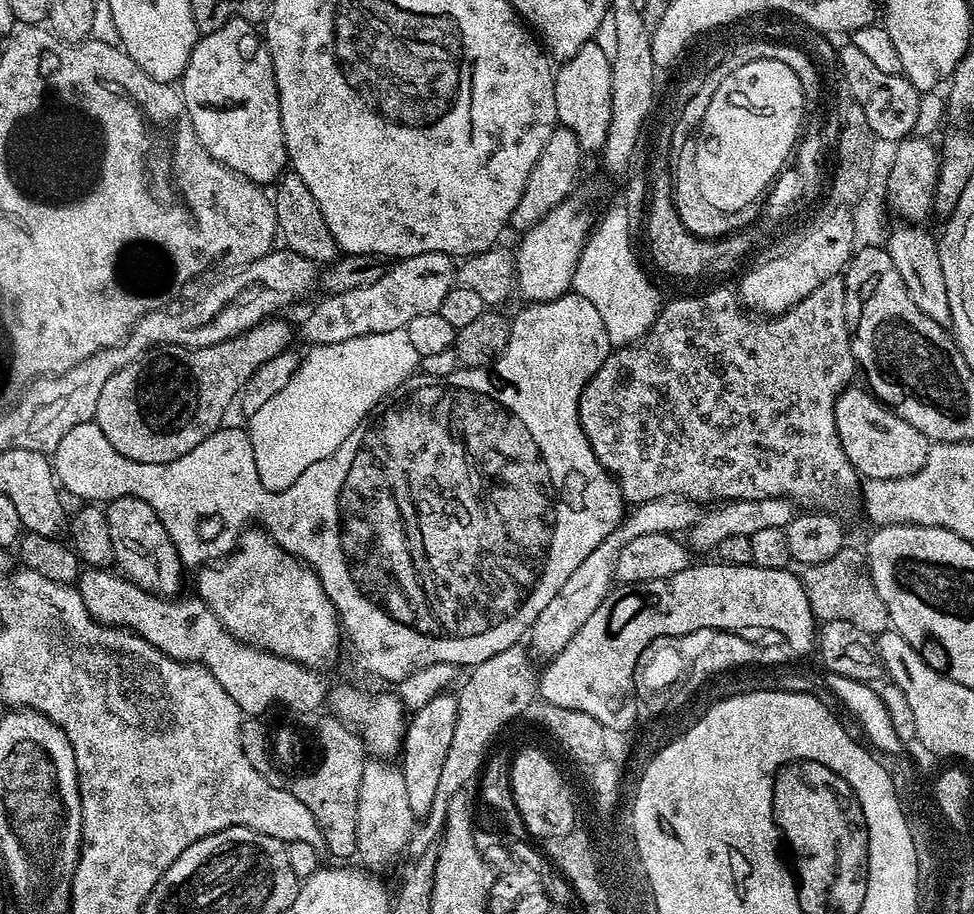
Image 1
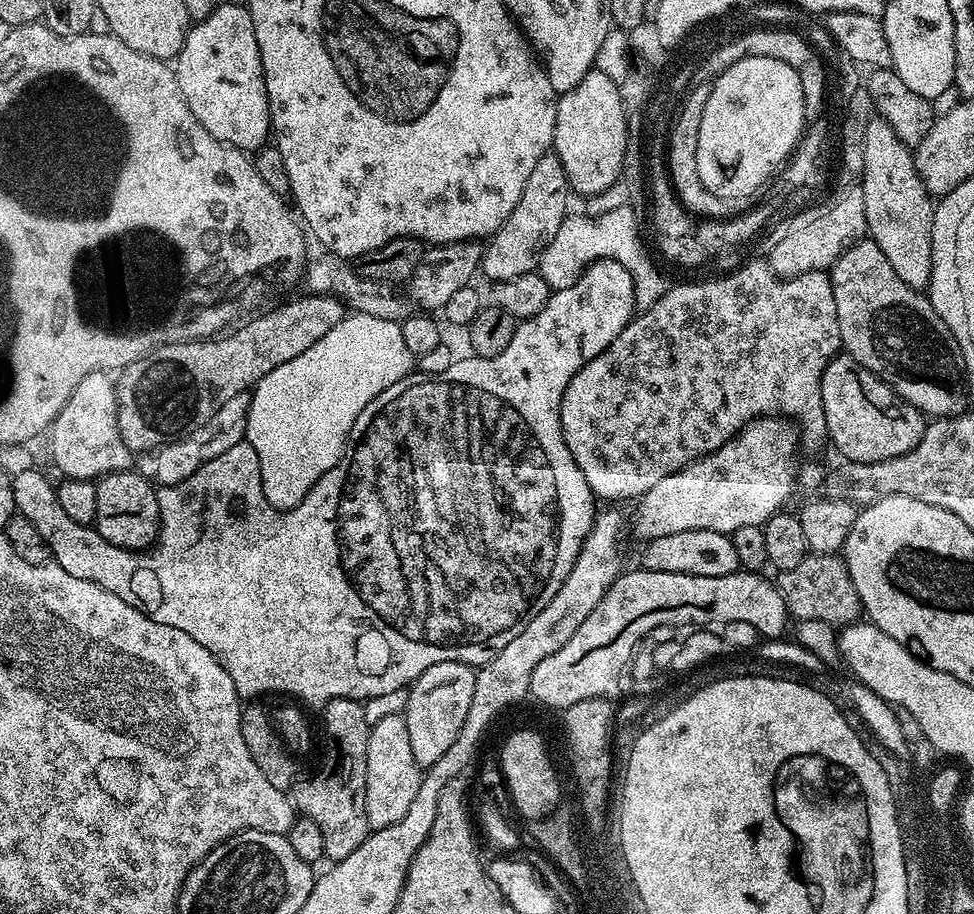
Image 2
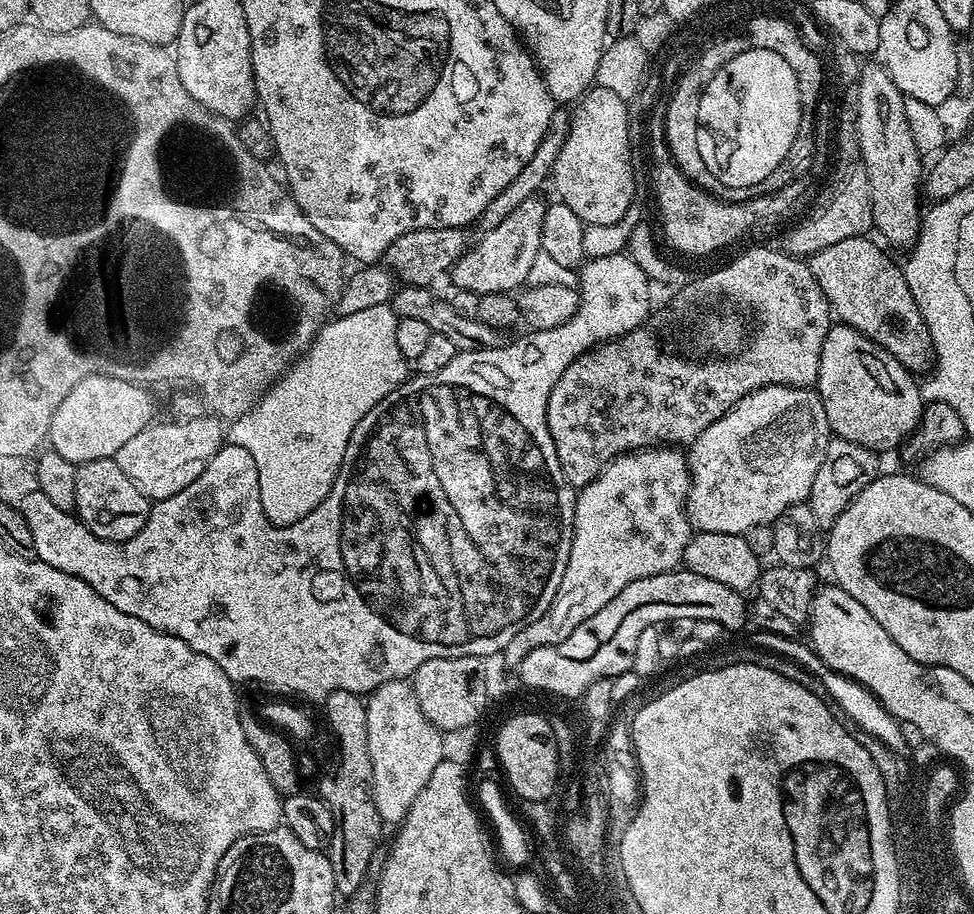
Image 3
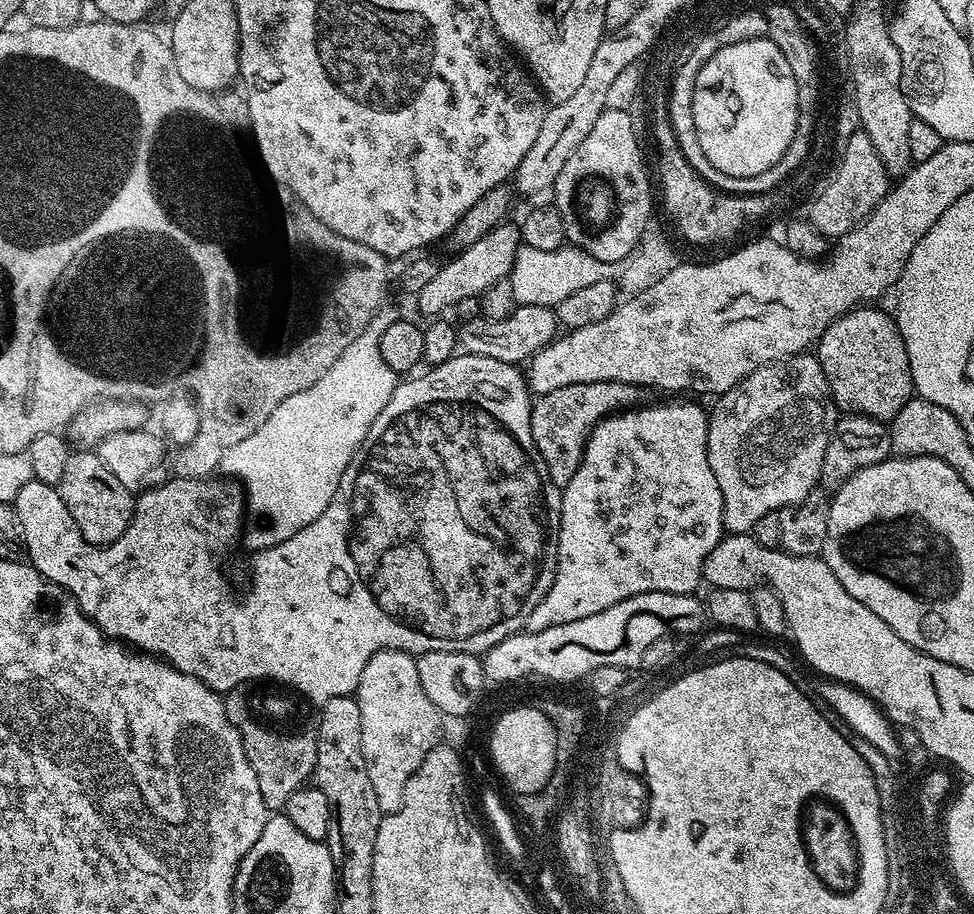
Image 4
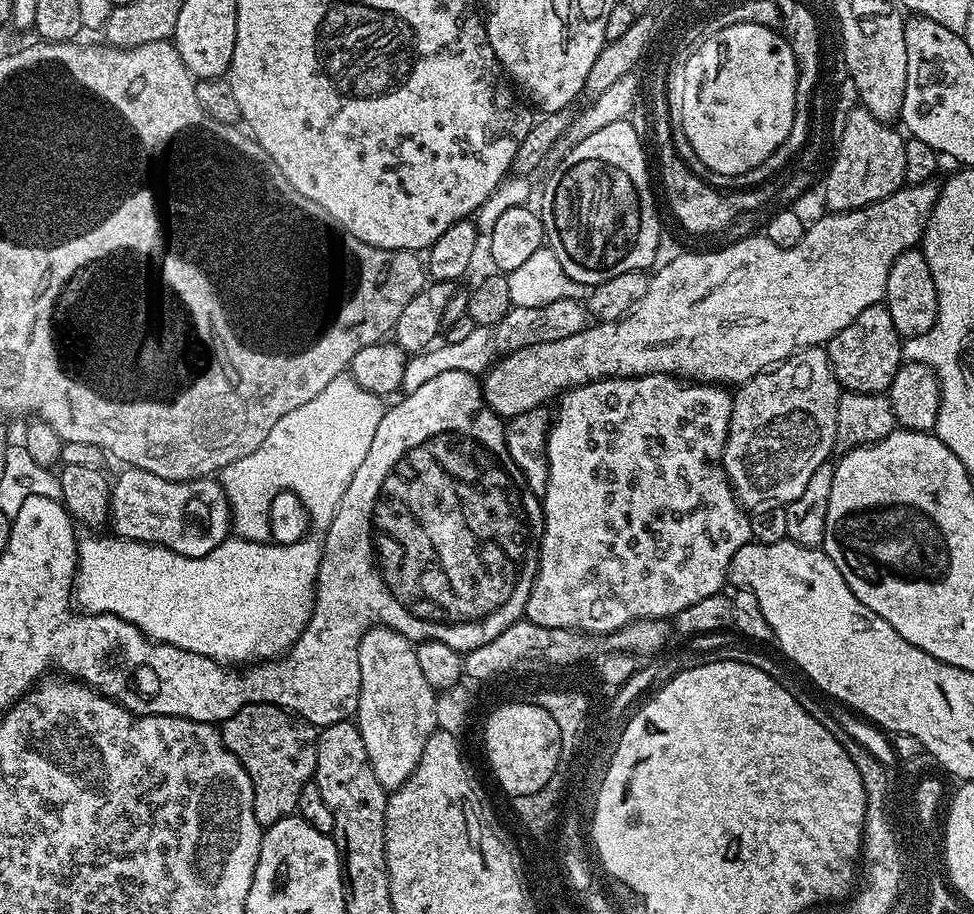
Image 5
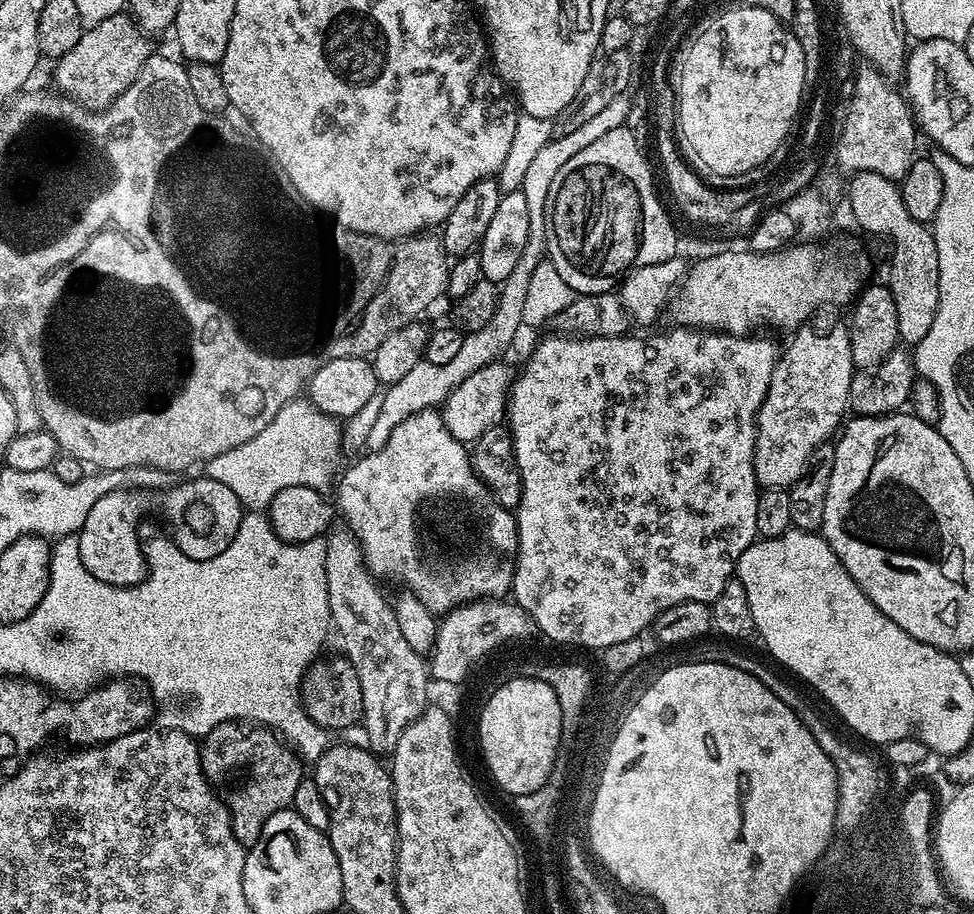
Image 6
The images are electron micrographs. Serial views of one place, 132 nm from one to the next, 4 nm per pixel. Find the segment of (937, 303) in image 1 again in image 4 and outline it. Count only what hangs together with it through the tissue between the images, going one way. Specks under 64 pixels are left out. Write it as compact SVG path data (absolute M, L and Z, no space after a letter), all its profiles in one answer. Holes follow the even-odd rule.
M857 7L851 13L848 26L843 32L852 48L852 63L855 64L855 89L857 96L854 99L856 109L860 115L860 128L874 142L874 150L878 150L878 158L886 166L889 177L899 178L912 167L914 161L910 154L910 122L914 118L908 100L904 97L904 88L900 85L902 78L902 58L898 54L898 46L894 46L894 38L889 21L876 8Z

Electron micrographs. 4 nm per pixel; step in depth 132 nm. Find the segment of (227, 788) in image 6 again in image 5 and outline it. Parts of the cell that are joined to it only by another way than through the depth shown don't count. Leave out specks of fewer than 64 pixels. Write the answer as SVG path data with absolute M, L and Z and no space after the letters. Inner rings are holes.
M276 702L248 703L223 725L225 744L246 765L256 791L256 820L267 826L283 816L293 815L300 803L303 787L316 774L318 728L310 721L280 708Z

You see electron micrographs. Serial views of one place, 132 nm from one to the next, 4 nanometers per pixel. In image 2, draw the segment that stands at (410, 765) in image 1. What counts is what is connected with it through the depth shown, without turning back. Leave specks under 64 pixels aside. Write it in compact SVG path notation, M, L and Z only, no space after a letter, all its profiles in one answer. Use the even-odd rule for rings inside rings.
M438 662L437 665L424 670L409 687L404 717L410 733L410 746L413 747L415 761L421 768L438 762L454 744L458 731L470 712L476 673L477 671L469 664Z

